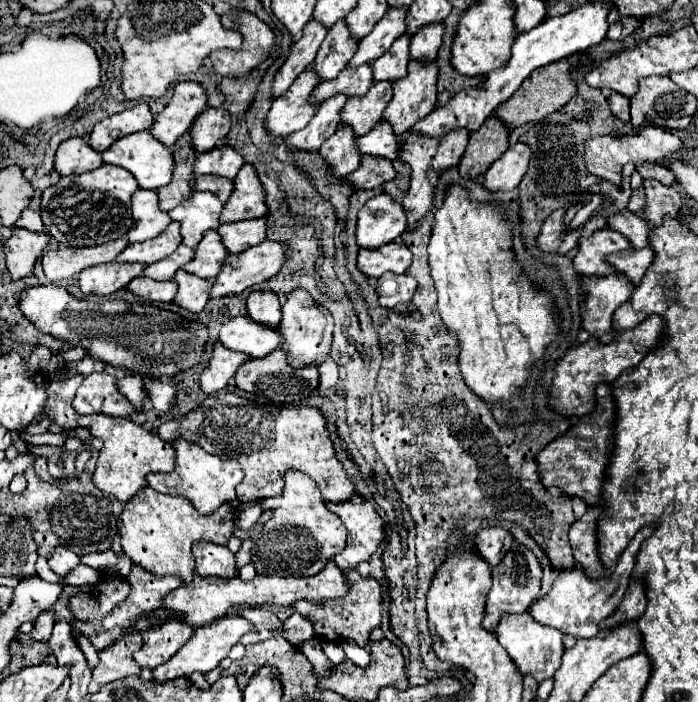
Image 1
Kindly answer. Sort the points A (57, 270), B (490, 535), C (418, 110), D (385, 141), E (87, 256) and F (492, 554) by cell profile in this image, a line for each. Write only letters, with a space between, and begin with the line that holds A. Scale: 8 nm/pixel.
A E
B F
C
D

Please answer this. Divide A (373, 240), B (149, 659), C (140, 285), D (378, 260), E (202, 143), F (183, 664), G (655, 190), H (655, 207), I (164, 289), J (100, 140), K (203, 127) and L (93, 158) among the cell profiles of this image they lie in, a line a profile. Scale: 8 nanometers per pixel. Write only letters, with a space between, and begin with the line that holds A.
A
B
C I
D
E K
F
G H
J
L

